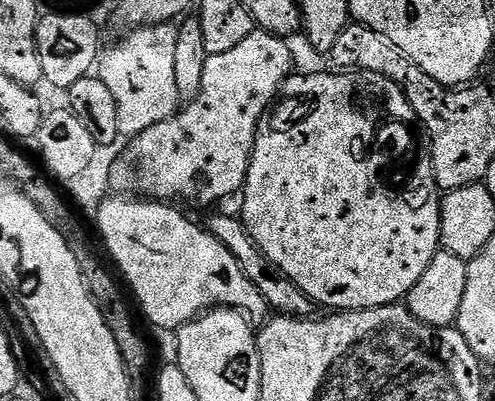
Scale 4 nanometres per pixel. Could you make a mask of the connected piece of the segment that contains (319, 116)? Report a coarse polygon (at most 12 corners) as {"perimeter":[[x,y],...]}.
{"perimeter":[[292,76],[241,221],[331,312],[402,303],[441,249],[393,80]]}

